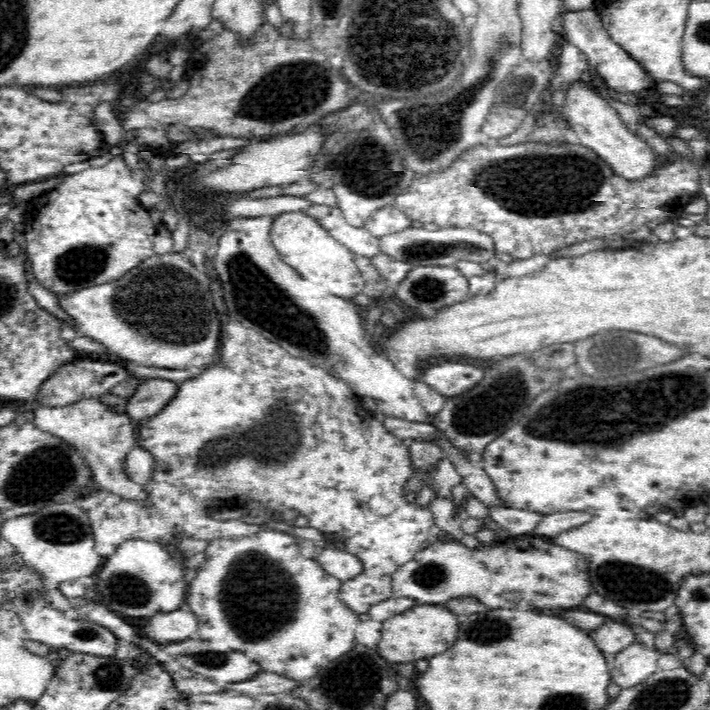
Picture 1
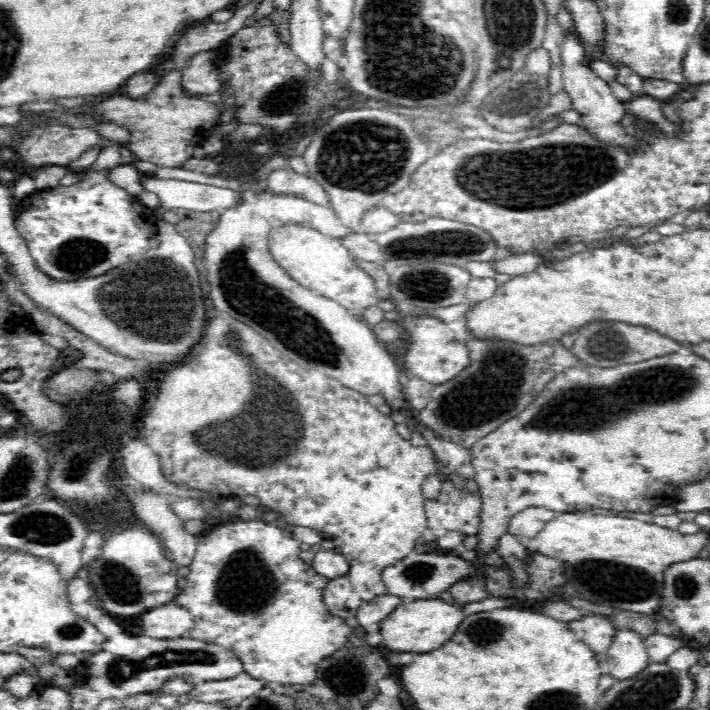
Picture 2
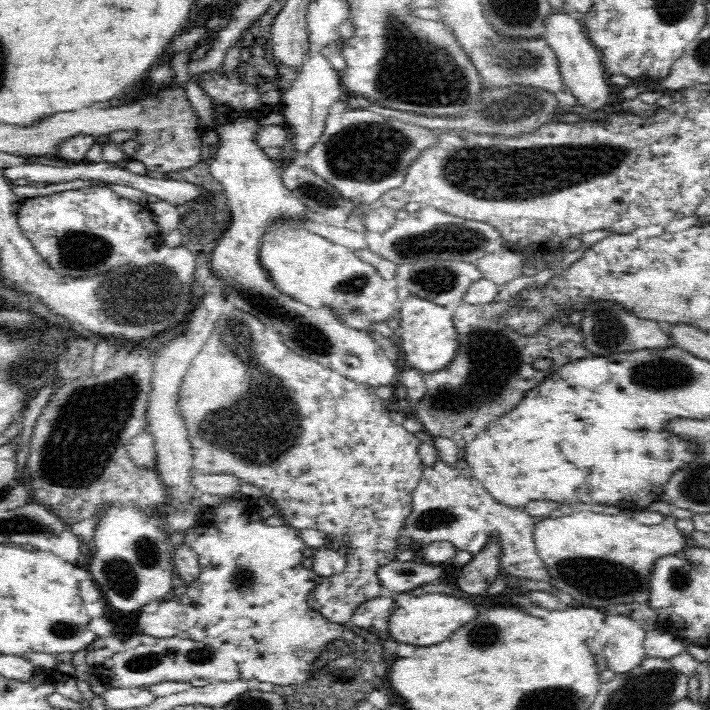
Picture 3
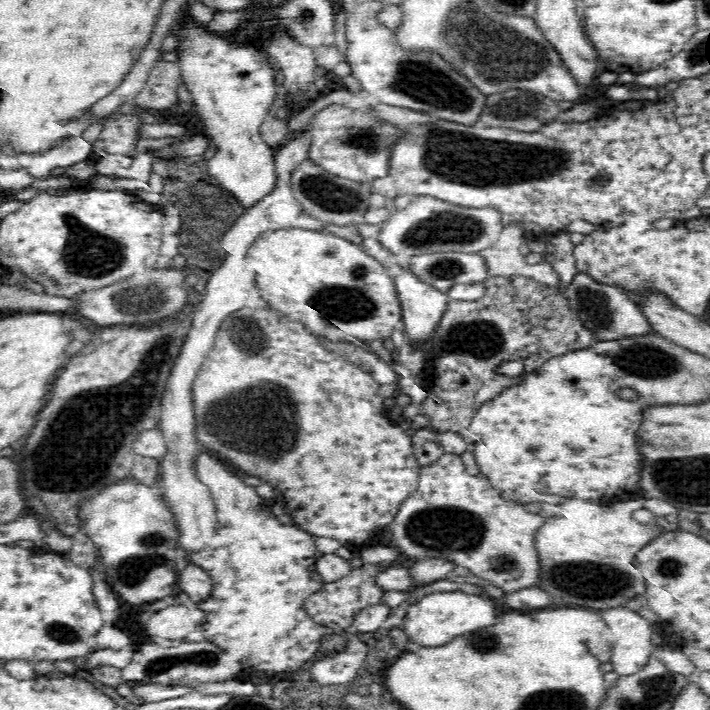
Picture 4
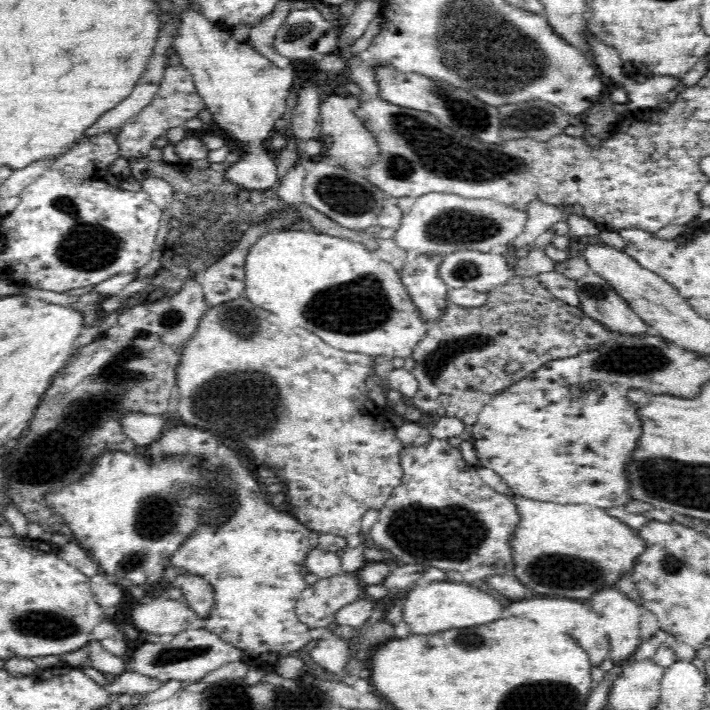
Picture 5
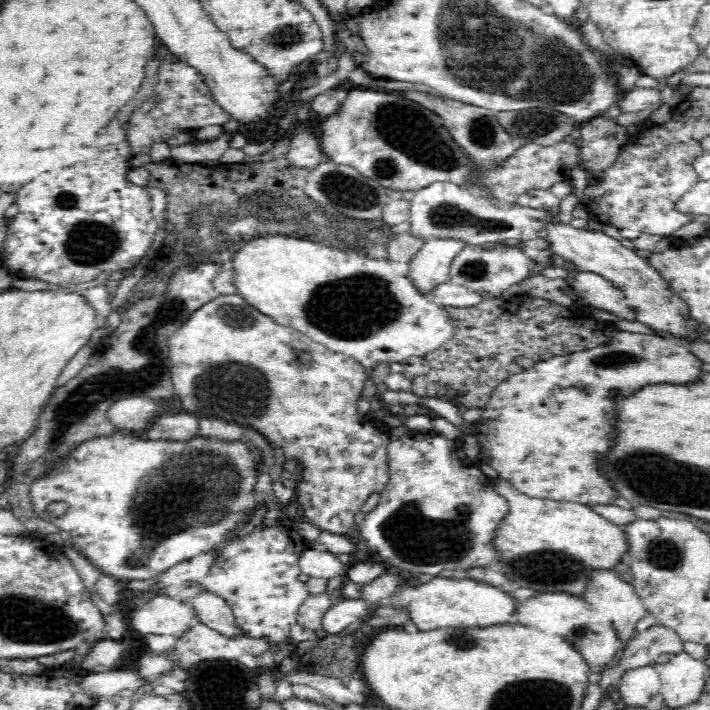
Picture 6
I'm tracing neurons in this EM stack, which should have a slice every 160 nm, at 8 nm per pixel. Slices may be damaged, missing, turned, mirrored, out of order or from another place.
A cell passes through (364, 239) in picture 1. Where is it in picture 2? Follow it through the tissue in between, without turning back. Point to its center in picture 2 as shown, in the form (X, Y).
(244, 280)

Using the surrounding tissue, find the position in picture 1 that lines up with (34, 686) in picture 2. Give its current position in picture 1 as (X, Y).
(40, 687)

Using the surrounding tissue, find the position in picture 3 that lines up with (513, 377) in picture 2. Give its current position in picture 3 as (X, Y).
(513, 377)

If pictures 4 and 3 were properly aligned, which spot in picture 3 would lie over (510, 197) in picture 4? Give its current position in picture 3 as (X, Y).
(517, 202)

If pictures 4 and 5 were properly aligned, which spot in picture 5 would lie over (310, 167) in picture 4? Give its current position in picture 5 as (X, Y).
(317, 172)

